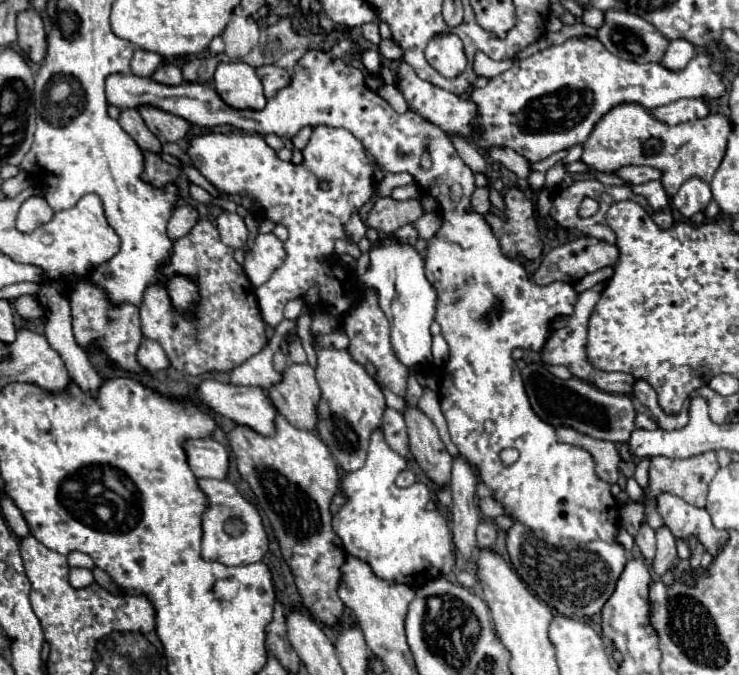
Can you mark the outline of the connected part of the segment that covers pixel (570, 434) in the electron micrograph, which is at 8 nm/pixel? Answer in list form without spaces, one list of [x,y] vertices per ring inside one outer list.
[[[570,426],[556,428],[556,434],[558,434],[560,442],[568,442],[568,444],[588,450],[596,462],[596,472],[600,474],[600,478],[604,478],[610,484],[616,484],[618,472],[620,472],[618,470],[620,454],[618,454],[618,448],[614,442],[606,442],[606,440],[592,438],[588,434],[580,434],[578,430],[574,430]]]

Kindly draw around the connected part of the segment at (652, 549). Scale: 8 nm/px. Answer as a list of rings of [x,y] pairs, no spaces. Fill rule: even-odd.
[[[642,524],[640,532],[636,534],[634,540],[636,540],[636,544],[638,544],[642,556],[646,558],[646,562],[652,564],[654,554],[656,554],[656,534],[654,534],[654,530],[652,530],[648,524]]]

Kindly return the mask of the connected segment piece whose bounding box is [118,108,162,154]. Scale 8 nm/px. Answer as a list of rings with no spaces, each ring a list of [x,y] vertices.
[[[122,110],[120,118],[118,118],[120,126],[134,138],[134,142],[142,148],[142,150],[148,150],[148,152],[154,152],[154,154],[160,154],[162,152],[162,144],[160,140],[148,130],[146,122],[140,118],[138,110]]]

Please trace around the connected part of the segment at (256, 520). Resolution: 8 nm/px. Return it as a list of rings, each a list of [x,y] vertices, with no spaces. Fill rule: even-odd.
[[[202,478],[202,480],[198,480],[198,484],[208,496],[208,510],[202,516],[202,530],[204,530],[202,556],[204,556],[204,560],[214,560],[214,562],[220,562],[220,564],[226,564],[226,566],[260,562],[262,556],[268,552],[268,536],[266,536],[266,530],[264,530],[264,524],[262,524],[258,510],[228,480],[206,480],[206,478]],[[230,518],[240,518],[246,524],[246,532],[240,538],[226,534],[224,524]]]

